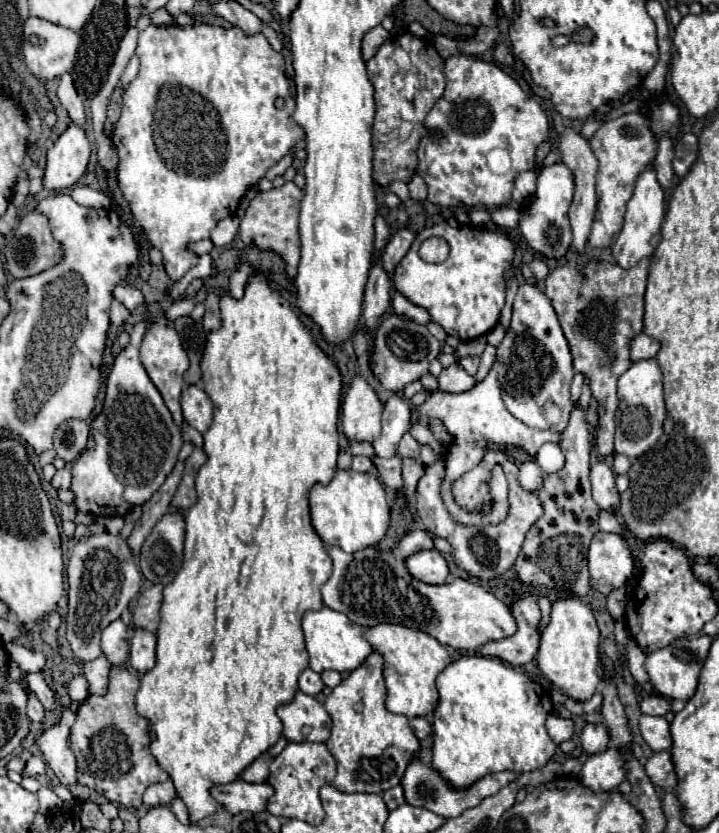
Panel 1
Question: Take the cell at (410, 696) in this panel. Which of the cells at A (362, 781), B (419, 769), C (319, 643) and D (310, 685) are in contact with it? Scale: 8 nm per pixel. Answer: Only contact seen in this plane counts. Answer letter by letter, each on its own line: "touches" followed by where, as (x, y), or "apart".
A: touches (386, 688)
B: apart
C: touches (368, 640)
D: apart

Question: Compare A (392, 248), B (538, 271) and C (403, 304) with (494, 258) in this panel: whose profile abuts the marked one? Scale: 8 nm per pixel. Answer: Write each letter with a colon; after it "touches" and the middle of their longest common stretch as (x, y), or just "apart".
A: touches (404, 254)
B: apart
C: touches (415, 303)

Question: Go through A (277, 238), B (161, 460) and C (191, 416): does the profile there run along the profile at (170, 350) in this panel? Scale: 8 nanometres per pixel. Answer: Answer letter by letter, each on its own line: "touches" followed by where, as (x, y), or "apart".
A: apart
B: touches (152, 381)
C: touches (180, 403)

